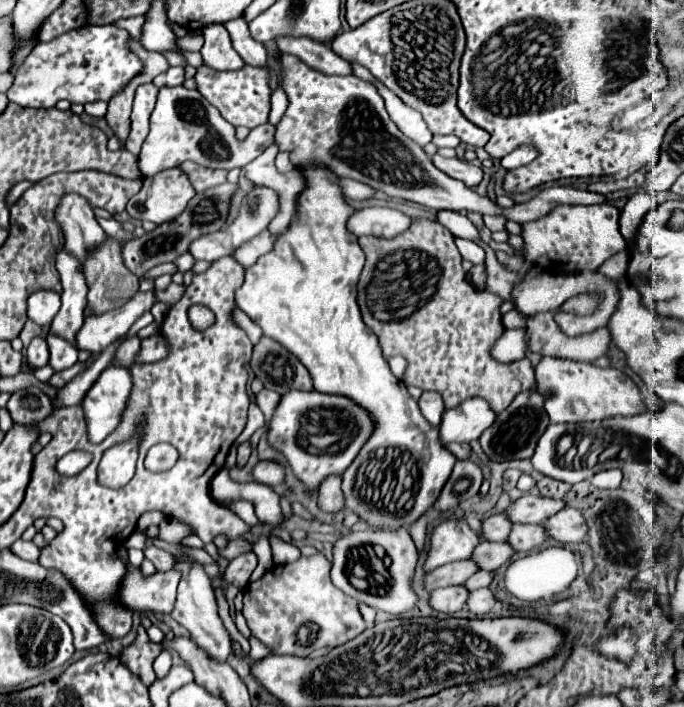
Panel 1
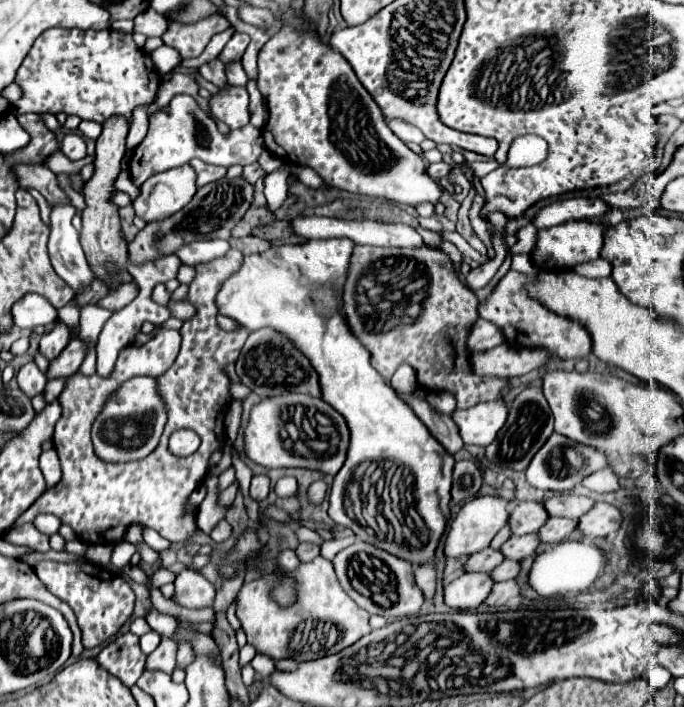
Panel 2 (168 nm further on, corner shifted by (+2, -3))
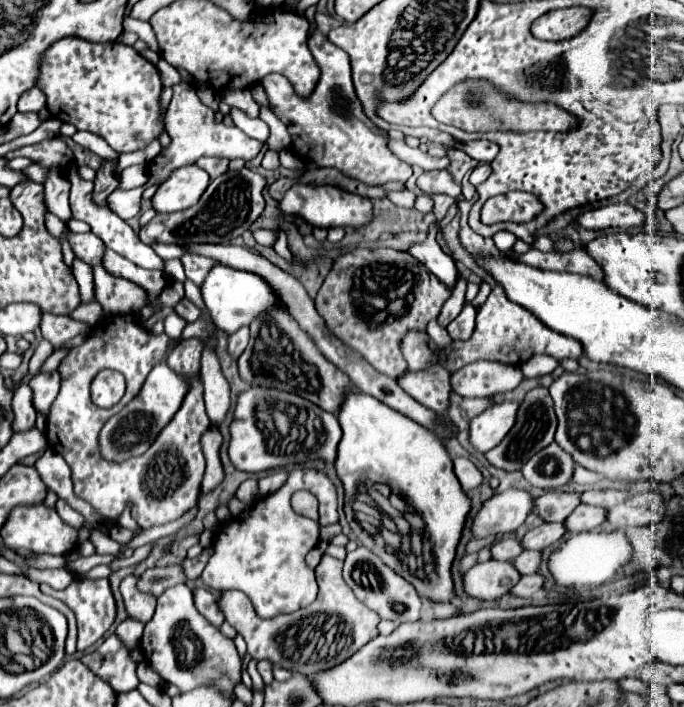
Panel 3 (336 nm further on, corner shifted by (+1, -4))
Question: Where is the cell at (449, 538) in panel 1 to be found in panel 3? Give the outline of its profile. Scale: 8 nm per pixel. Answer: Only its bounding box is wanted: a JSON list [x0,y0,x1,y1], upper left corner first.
[472,488,534,538]

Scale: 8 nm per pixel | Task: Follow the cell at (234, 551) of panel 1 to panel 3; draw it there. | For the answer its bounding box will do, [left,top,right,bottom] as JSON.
[136,564,184,596]

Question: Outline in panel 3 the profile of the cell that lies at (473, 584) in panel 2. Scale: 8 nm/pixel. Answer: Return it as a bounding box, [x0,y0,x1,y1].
[464,560,522,600]

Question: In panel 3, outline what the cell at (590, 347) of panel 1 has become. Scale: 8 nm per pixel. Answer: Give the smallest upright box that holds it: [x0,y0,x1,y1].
[454,362,522,398]

